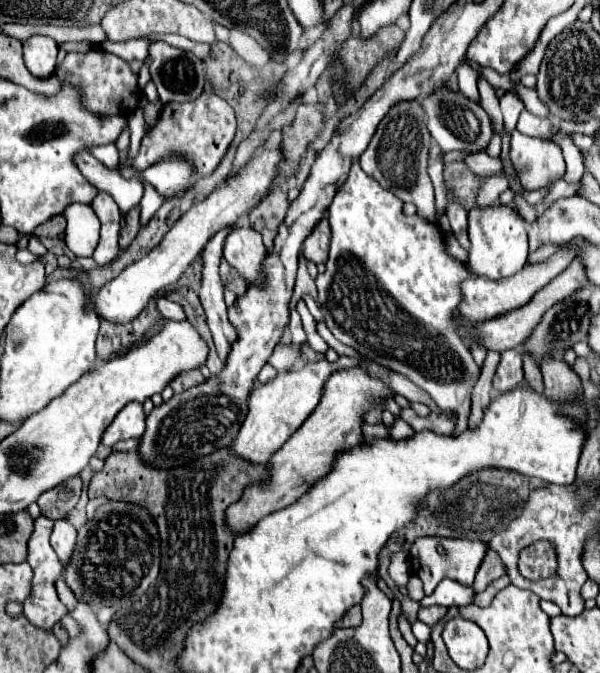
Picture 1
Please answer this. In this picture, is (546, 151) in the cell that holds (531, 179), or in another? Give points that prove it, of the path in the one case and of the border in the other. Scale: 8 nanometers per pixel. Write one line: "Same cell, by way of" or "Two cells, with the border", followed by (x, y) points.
Same cell, by way of (538, 164)

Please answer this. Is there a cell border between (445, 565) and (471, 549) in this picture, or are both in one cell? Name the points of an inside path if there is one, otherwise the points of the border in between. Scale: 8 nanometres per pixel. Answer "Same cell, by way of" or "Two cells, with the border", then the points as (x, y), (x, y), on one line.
Same cell, by way of (458, 557)

